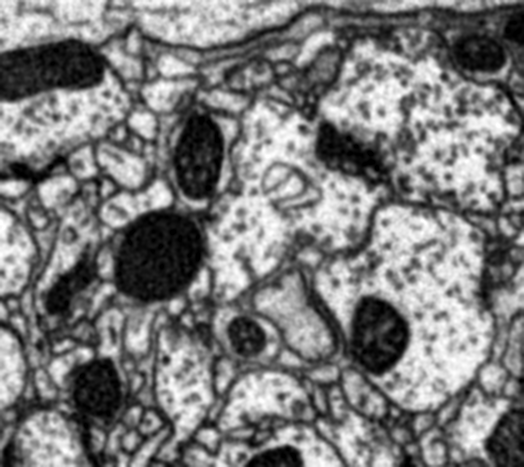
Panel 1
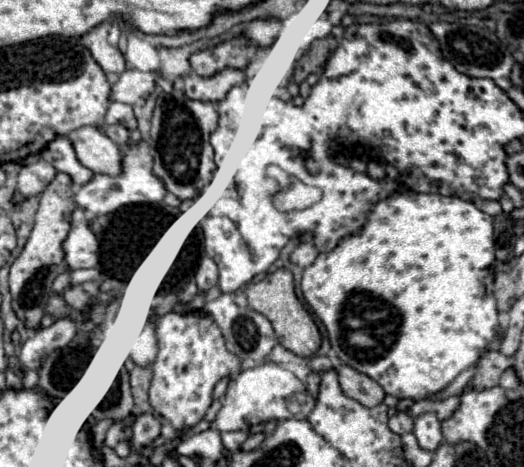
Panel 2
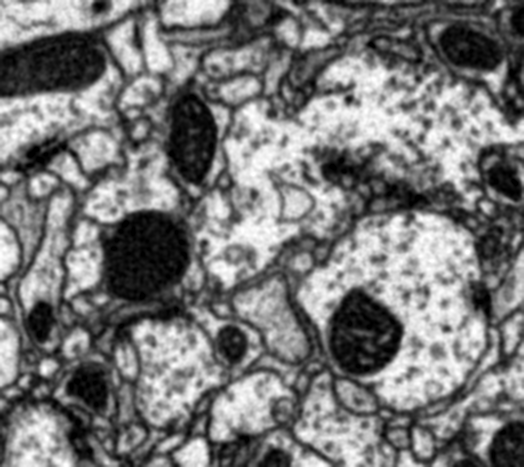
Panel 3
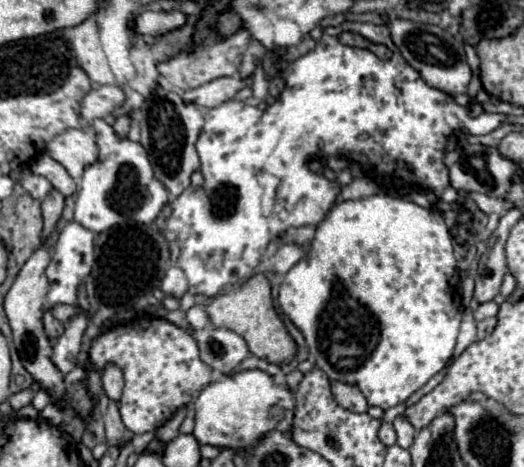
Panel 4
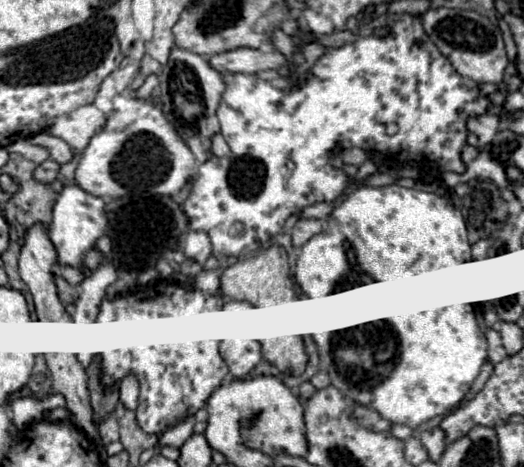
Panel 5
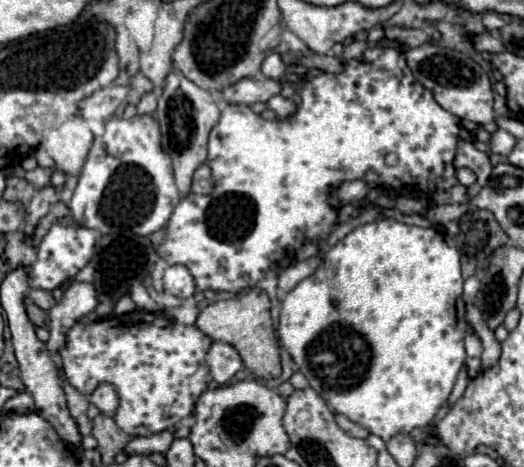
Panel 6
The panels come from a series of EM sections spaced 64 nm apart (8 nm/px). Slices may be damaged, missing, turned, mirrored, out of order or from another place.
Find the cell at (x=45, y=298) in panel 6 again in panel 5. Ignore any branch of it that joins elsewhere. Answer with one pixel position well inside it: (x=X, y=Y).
(x=72, y=275)

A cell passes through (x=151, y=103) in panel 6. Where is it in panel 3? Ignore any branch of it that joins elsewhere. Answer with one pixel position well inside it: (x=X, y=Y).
(x=141, y=128)

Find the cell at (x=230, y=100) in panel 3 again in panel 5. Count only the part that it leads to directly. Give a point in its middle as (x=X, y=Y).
(x=244, y=61)

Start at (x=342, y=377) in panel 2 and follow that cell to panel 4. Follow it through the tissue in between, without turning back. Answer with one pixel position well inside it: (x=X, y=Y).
(x=346, y=394)

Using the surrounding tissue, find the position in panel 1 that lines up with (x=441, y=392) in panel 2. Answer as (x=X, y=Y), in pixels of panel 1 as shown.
(x=447, y=403)

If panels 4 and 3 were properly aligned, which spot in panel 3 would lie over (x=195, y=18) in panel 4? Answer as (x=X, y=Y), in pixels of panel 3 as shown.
(x=230, y=3)

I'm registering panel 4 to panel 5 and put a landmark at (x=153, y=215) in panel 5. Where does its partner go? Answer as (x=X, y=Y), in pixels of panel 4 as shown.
(x=134, y=246)

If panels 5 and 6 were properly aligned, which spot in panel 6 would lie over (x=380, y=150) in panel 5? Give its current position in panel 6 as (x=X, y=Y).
(x=378, y=183)

